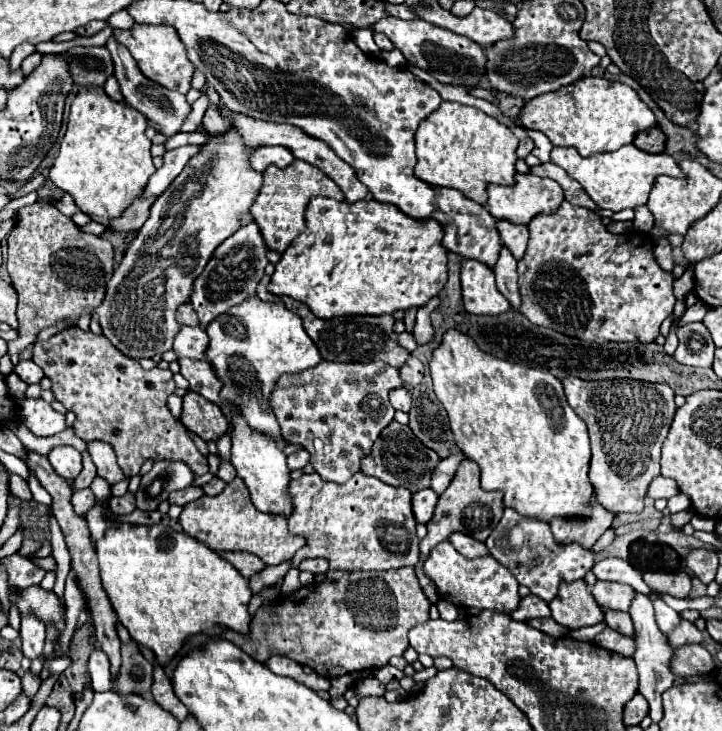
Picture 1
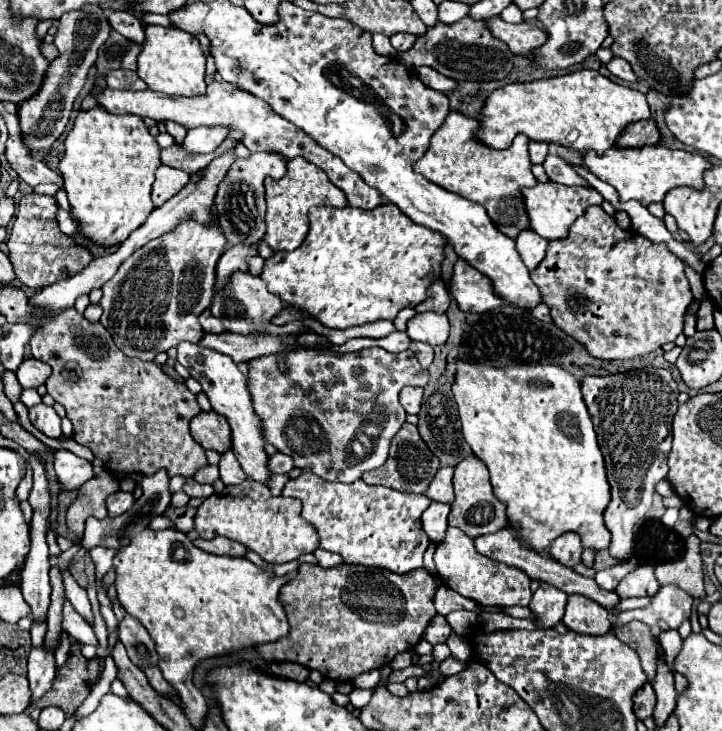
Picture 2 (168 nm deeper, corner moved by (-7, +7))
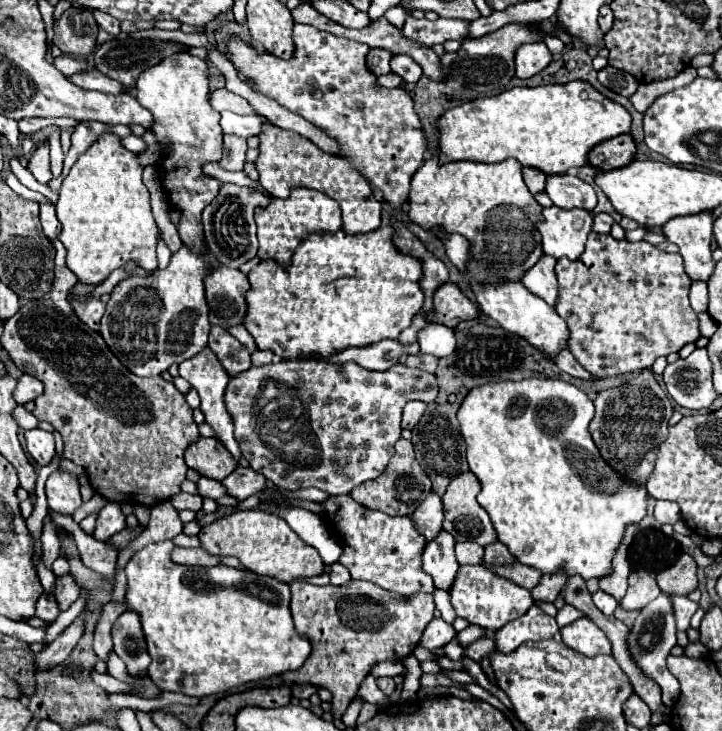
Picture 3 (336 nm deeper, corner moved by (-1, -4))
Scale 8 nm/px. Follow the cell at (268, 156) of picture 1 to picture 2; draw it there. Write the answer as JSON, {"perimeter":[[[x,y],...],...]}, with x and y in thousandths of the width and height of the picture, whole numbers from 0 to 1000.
{"perimeter":[[[352,208],[343,216],[330,216],[313,244],[302,252],[302,265],[296,274],[296,285],[302,290],[305,309],[313,317],[316,337],[338,328],[363,328],[366,323],[366,293],[368,293],[368,276],[366,276],[366,244],[391,244],[396,235],[396,216],[385,208]]]}

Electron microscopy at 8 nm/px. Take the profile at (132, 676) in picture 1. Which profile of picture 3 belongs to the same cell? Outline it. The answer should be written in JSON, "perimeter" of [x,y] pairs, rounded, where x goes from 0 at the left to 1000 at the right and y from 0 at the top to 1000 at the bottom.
{"perimeter":[[[175,836],[163,844],[155,860],[155,874],[158,874],[158,891],[175,907],[180,923],[191,923],[194,918],[205,915],[208,896],[202,891],[194,844],[186,836]]]}

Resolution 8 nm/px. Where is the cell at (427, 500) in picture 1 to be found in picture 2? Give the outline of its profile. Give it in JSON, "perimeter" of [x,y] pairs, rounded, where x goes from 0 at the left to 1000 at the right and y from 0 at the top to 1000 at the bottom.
{"perimeter":[[[598,687],[596,695],[584,703],[584,720],[587,728],[596,733],[596,739],[601,739],[607,744],[607,739],[615,733],[618,720],[620,720],[620,700],[623,692],[612,689],[612,687]]]}

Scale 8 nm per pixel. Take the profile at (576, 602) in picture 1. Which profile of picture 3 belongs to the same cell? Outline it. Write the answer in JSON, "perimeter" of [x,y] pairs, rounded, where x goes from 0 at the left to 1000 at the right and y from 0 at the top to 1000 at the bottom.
{"perimeter":[[[803,844],[795,852],[784,855],[778,860],[778,877],[812,899],[825,899],[831,893],[845,896],[845,891],[848,891],[848,882],[839,874],[839,869],[834,866],[834,860],[823,852],[817,852],[817,847],[812,847],[812,844]]]}

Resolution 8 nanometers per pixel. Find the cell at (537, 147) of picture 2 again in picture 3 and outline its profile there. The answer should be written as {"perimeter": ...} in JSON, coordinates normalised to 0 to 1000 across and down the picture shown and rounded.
{"perimeter":[[[726,228],[723,234],[726,239],[726,250],[734,259],[734,264],[751,264],[753,253],[756,253],[756,239],[751,239],[748,234],[740,234],[740,228]]]}

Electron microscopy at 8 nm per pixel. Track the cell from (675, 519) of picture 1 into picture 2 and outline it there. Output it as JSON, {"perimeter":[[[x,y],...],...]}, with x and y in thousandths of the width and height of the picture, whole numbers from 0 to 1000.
{"perimeter":[[[964,731],[950,736],[950,755],[942,766],[931,772],[911,772],[909,791],[914,802],[934,799],[947,804],[958,818],[975,821],[975,793],[972,793],[972,766],[970,766],[970,739]]]}

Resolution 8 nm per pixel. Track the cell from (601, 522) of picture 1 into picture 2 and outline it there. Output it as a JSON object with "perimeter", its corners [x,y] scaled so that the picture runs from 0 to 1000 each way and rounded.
{"perimeter":[[[784,728],[773,733],[762,750],[762,761],[787,777],[795,777],[803,769],[803,758],[806,758],[806,739],[798,728]]]}

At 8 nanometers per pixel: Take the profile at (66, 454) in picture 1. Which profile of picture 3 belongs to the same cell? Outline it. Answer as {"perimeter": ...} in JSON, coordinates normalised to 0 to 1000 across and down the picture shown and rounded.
{"perimeter":[[[75,644],[66,653],[64,680],[66,680],[69,696],[89,705],[100,705],[114,691],[108,658],[89,644]]]}

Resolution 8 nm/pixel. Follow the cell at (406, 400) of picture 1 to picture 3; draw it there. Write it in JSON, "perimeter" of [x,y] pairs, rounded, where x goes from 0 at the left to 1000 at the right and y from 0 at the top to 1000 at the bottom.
{"perimeter":[[[584,549],[565,551],[565,554],[560,557],[557,584],[560,584],[560,587],[571,587],[571,584],[573,584],[573,581],[582,576],[582,570],[587,568],[587,562],[590,562],[590,551],[584,551]]]}

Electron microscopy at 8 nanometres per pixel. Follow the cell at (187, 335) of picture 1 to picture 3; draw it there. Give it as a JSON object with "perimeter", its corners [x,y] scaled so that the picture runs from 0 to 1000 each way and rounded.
{"perimeter":[[[535,464],[529,469],[518,469],[518,475],[474,480],[474,486],[463,486],[463,494],[490,494],[512,508],[537,508],[540,502],[557,497],[565,486],[582,486],[582,472],[557,472],[554,466]]]}

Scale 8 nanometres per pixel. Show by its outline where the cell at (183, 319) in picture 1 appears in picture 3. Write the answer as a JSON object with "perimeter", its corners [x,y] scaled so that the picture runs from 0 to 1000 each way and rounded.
{"perimeter":[[[294,447],[288,472],[299,483],[299,488],[305,491],[319,516],[327,516],[335,508],[346,505],[346,480],[330,464],[324,464],[313,450]]]}

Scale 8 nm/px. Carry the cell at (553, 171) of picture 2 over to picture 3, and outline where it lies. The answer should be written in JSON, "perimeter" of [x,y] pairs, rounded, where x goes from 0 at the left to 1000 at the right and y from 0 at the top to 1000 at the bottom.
{"perimeter":[[[762,239],[756,245],[756,264],[776,286],[812,286],[825,283],[825,261],[798,239]]]}

